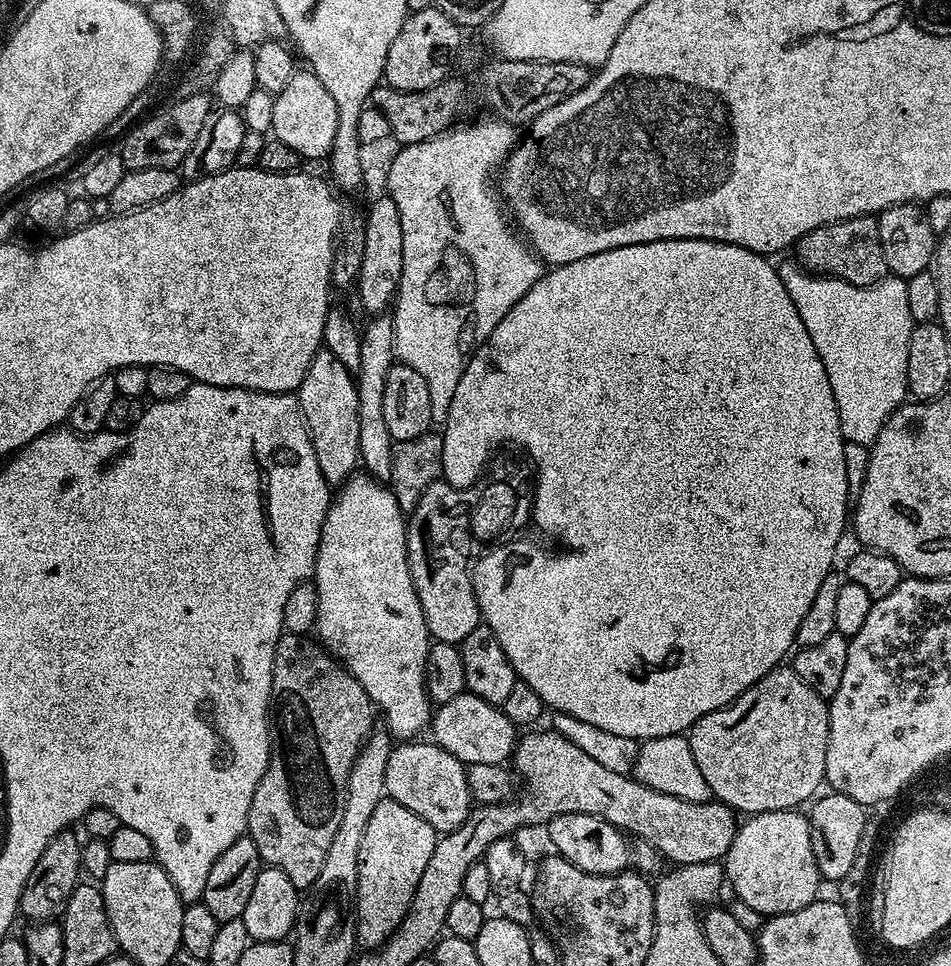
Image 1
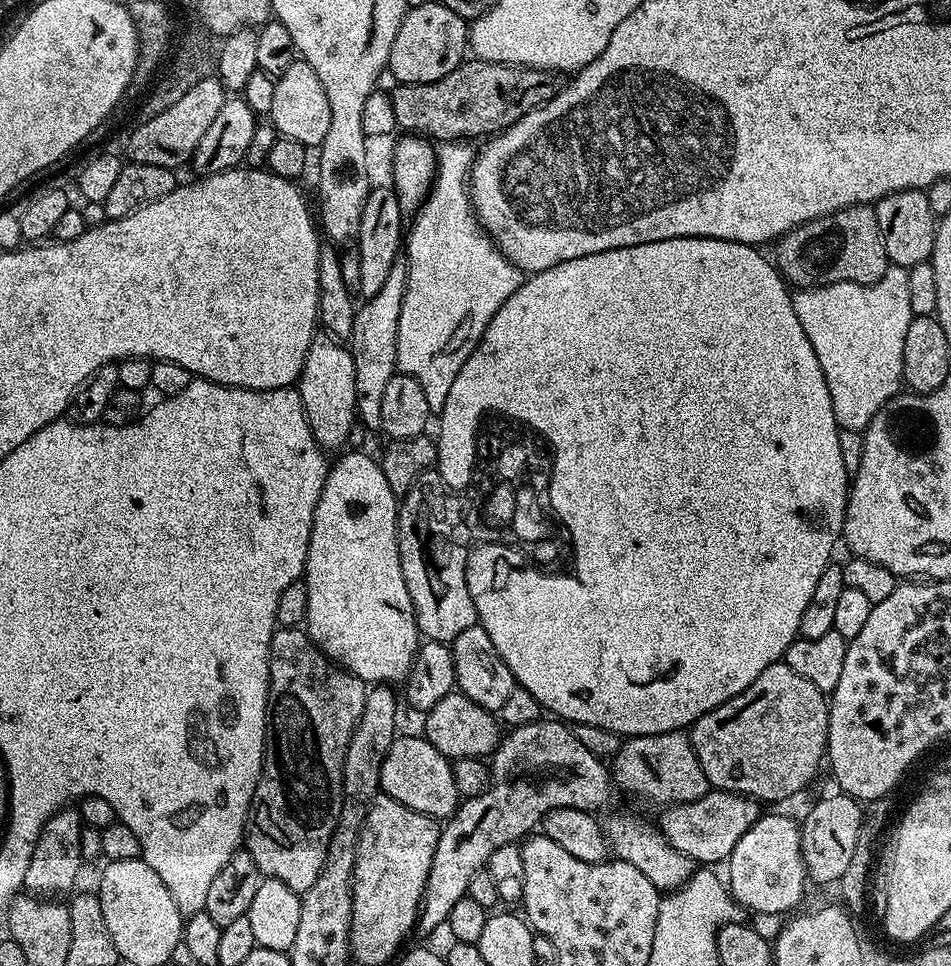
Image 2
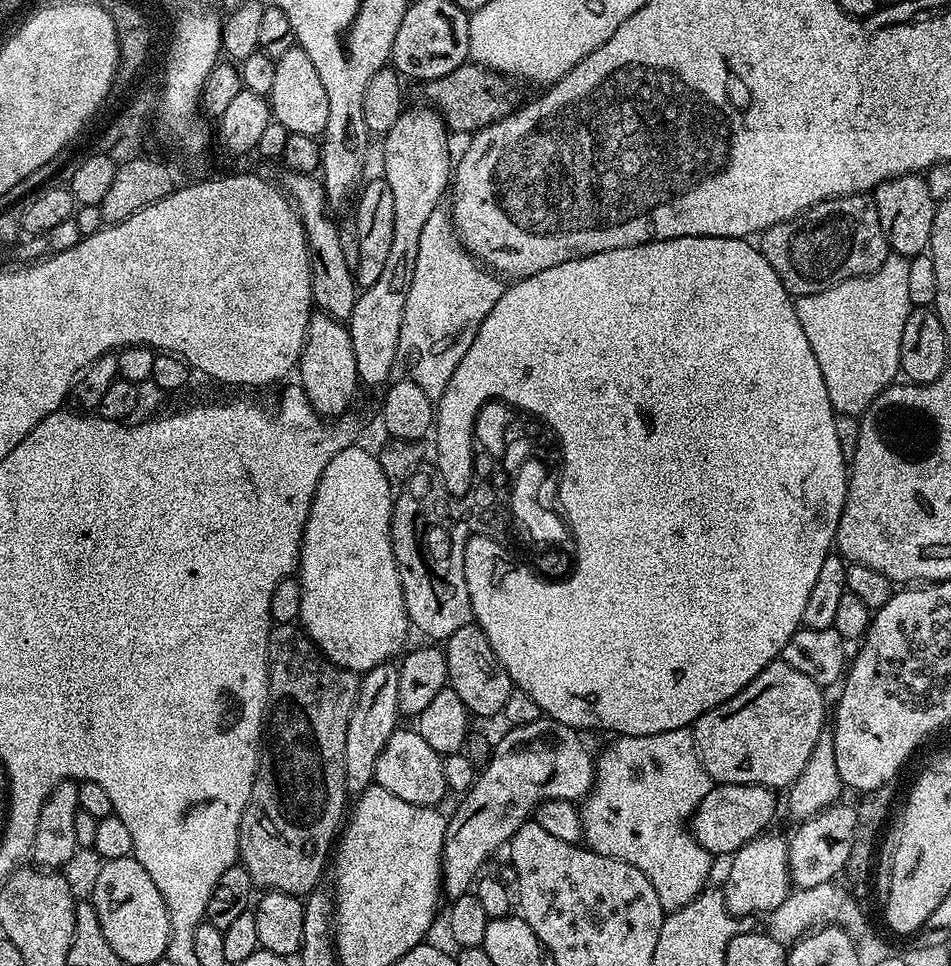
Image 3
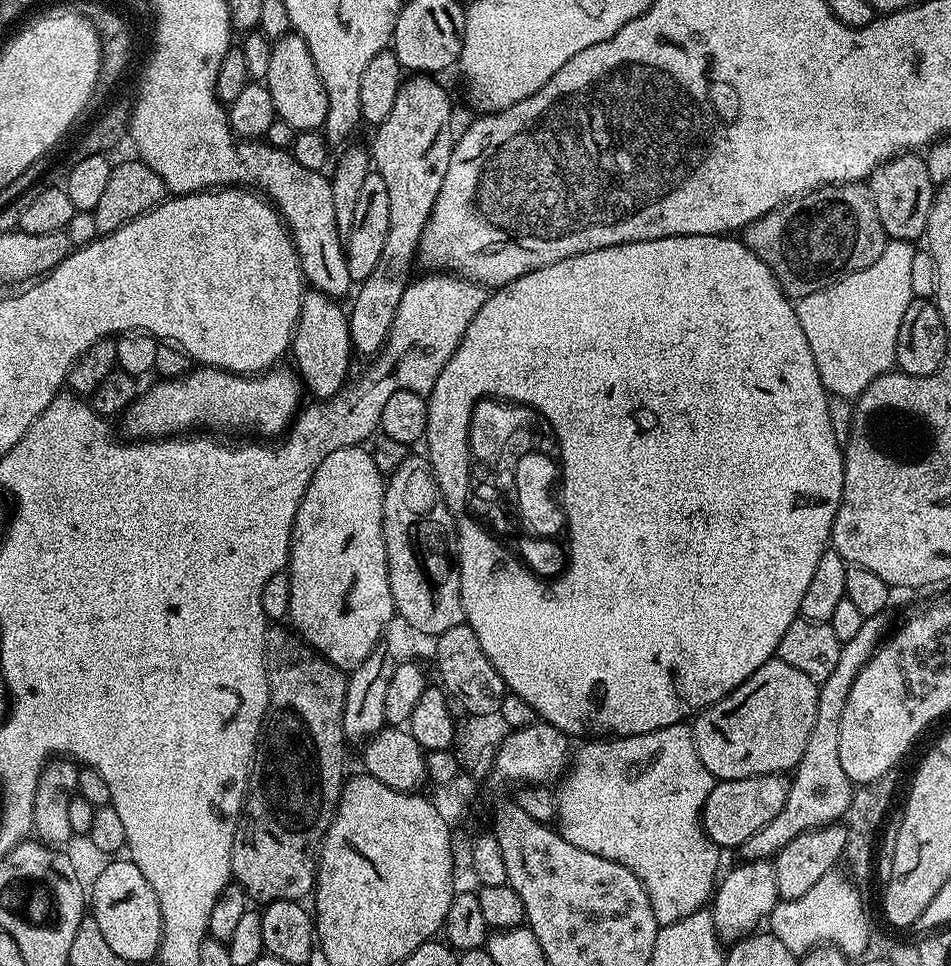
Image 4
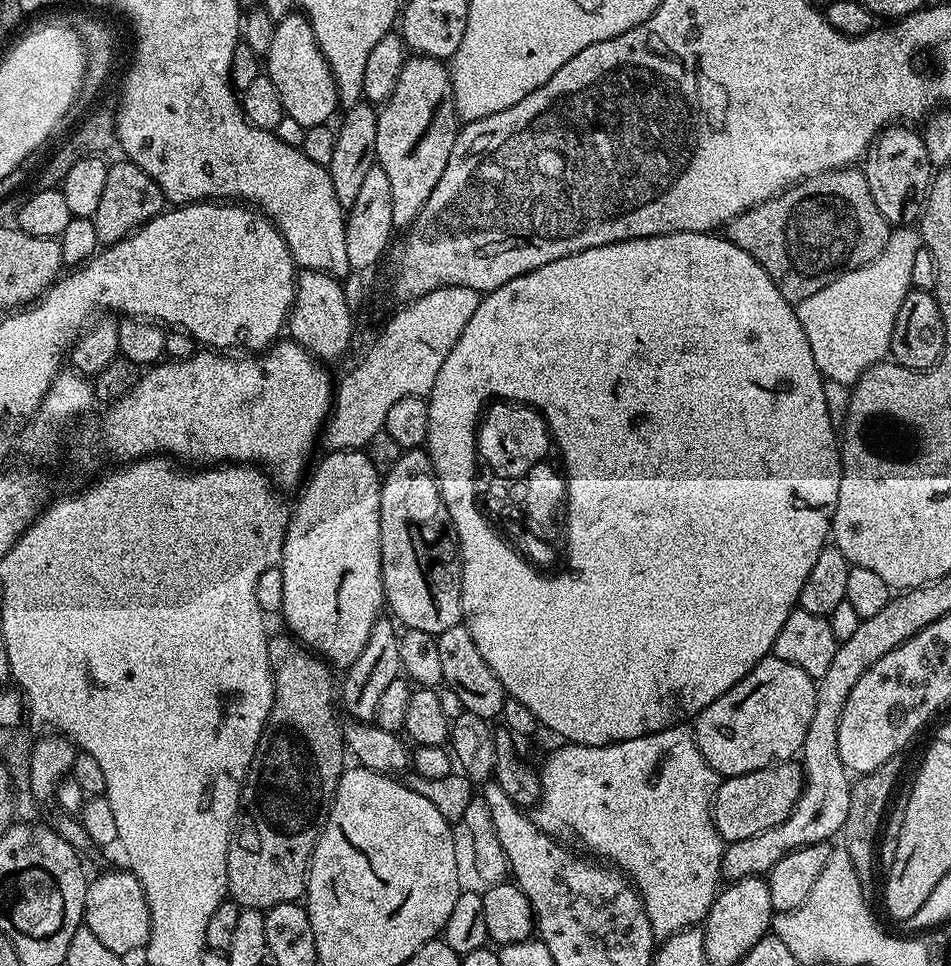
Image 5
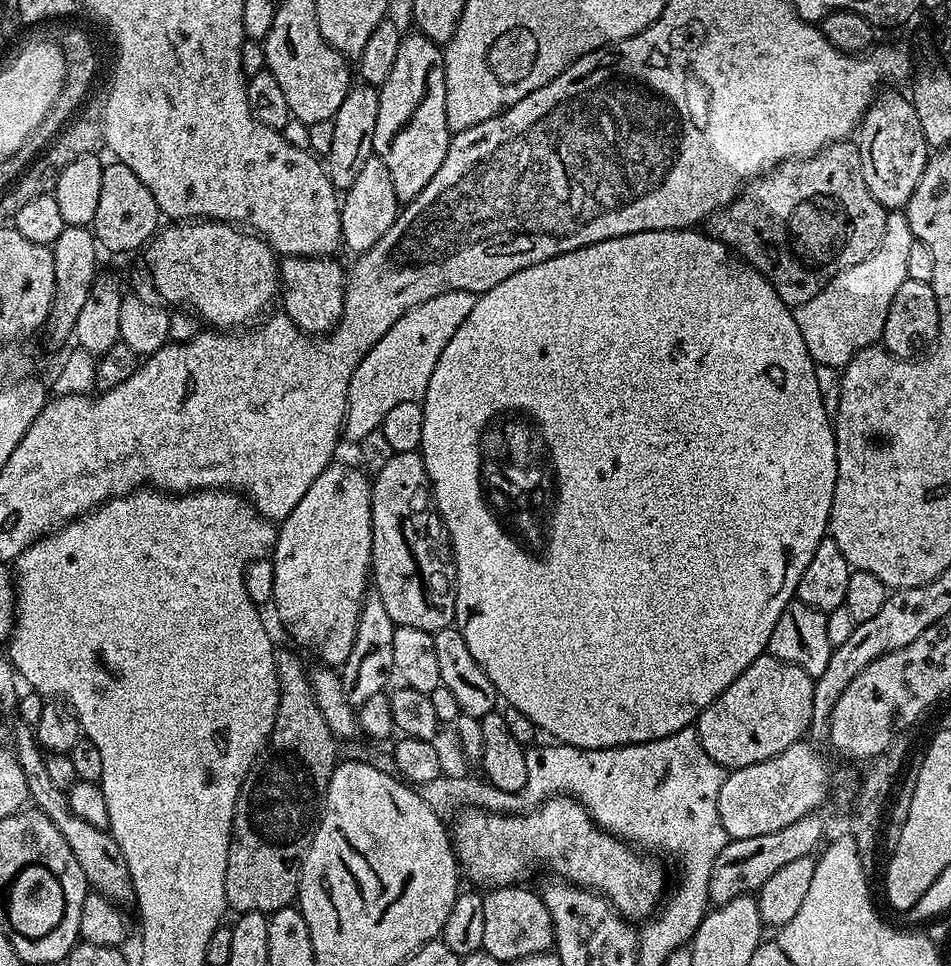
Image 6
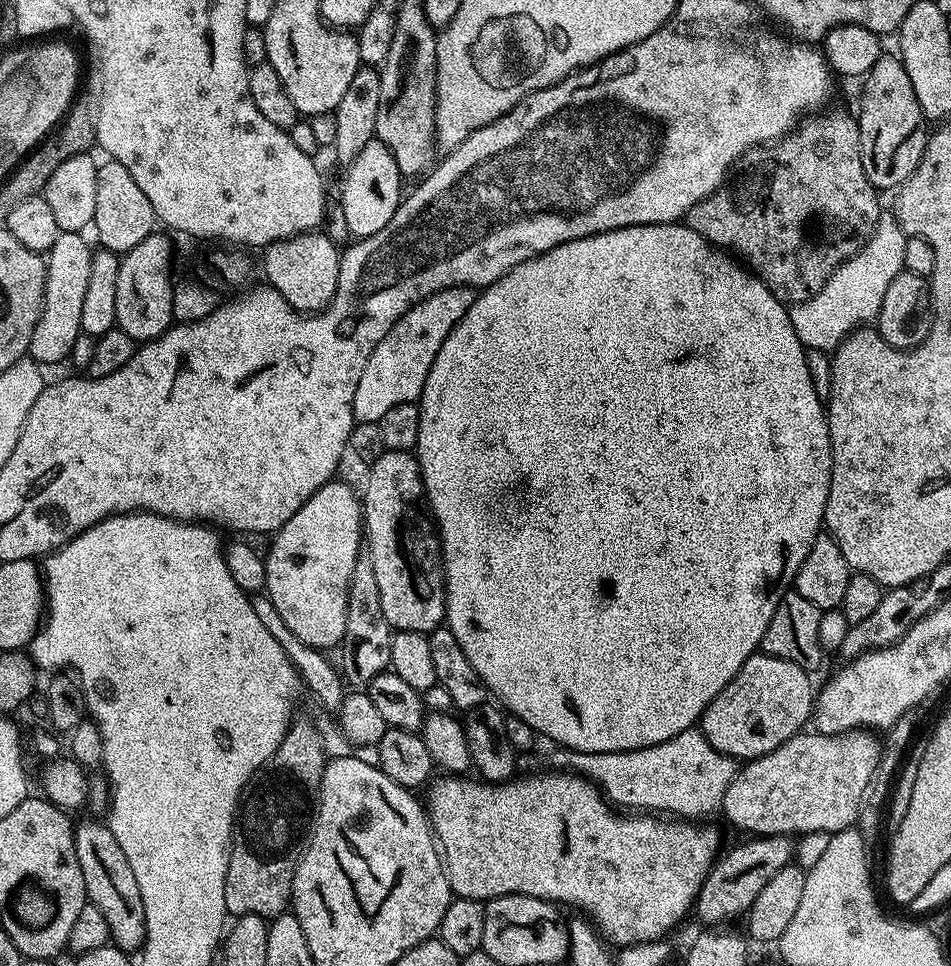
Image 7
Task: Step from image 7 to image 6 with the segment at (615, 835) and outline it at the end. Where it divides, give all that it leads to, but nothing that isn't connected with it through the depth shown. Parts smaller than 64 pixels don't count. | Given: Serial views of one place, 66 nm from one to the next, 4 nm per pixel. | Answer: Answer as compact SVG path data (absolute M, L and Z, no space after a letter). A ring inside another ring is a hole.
M568 796L551 797L531 812L519 814L493 814L482 808L465 808L455 813L455 820L450 837L459 867L467 879L469 876L480 884L492 888L516 886L523 881L520 879L528 868L549 868L569 884L600 893L633 922L647 921L665 895L661 861L598 827L588 811Z

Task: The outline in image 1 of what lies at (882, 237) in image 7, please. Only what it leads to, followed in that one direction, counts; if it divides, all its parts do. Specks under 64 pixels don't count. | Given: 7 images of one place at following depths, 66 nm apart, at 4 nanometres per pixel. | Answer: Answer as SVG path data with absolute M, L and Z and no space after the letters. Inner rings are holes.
M799 263L780 264L778 271L782 278L782 286L786 286L786 294L790 294L790 302L794 302L794 310L798 310L798 318L802 318L802 326L806 326L806 334L810 334L810 342L814 342L814 350L818 350L818 358L822 358L822 366L826 370L826 378L830 378L830 390L834 390L834 402L838 406L838 422L840 432L847 442L858 442L865 446L872 445L878 438L882 426L890 418L890 414L905 403L908 391L908 355L910 354L910 334L914 321L910 318L910 305L906 294L907 279L903 276L887 275L883 280L870 286L858 286L845 280L837 280L835 276L822 276L805 270Z

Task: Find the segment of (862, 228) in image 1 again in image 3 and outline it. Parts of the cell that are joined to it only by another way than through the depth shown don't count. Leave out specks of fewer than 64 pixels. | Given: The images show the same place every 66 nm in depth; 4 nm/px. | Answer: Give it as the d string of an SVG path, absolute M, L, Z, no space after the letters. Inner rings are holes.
M864 194L836 196L833 200L818 202L810 208L805 208L800 215L770 226L759 240L761 252L759 255L767 267L776 271L782 286L793 298L806 294L818 294L843 280L874 274L882 266L882 262L886 262L890 254L890 245L882 234L882 222L878 222L875 199Z

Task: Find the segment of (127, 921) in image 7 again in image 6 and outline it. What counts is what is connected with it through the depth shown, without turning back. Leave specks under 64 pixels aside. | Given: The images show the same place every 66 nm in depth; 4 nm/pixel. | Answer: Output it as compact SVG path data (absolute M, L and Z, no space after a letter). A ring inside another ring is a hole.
M16 716L12 720L12 741L11 747L16 753L18 766L22 766L22 774L26 774L26 790L29 801L39 808L54 826L58 826L58 834L66 838L66 846L74 850L74 858L78 858L78 866L82 866L82 874L88 880L89 889L95 890L112 901L117 906L131 905L134 900L132 891L132 879L130 870L126 866L126 858L118 846L118 842L113 838L111 832L90 826L83 818L78 818L74 810L70 810L68 793L63 788L54 786L50 778L50 770L46 770L45 751L40 743L36 741L36 730L31 723L28 724L22 717Z

